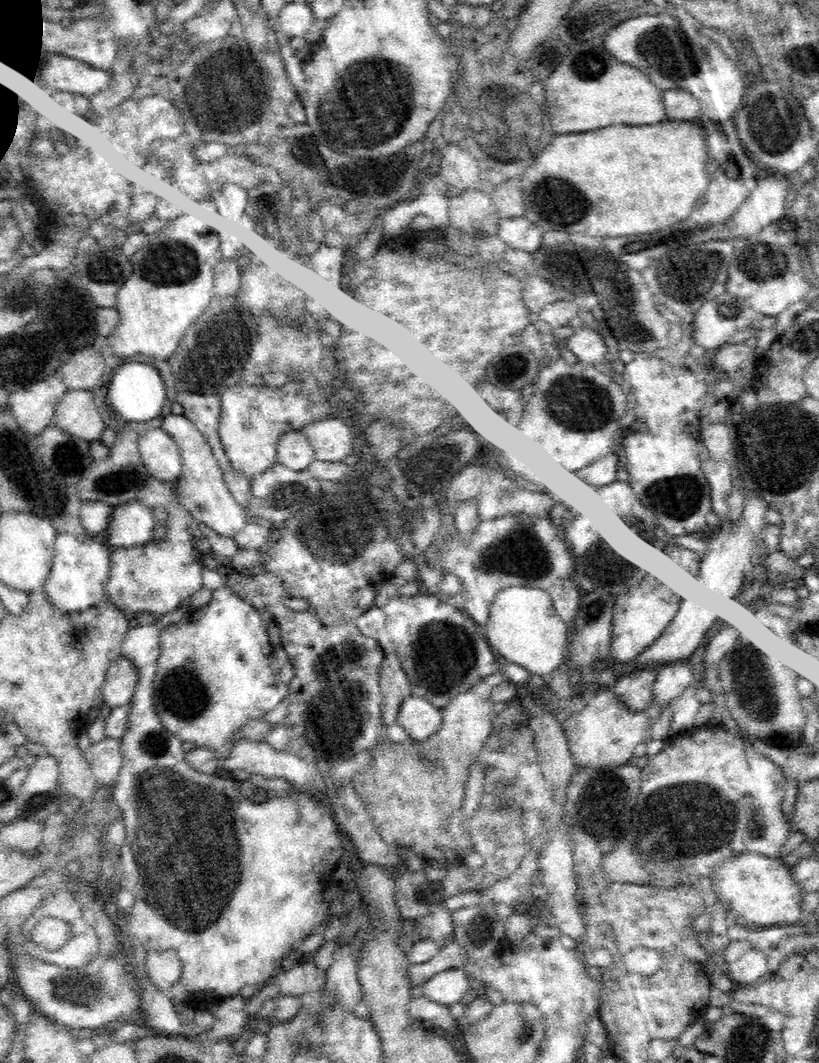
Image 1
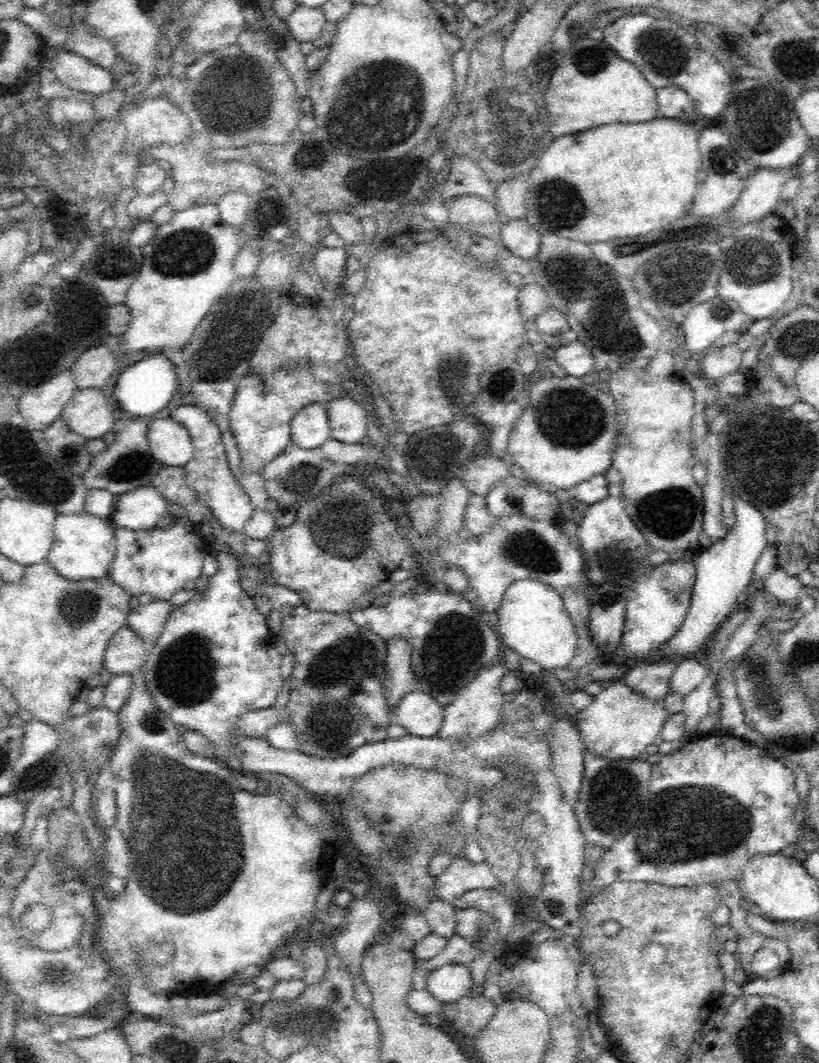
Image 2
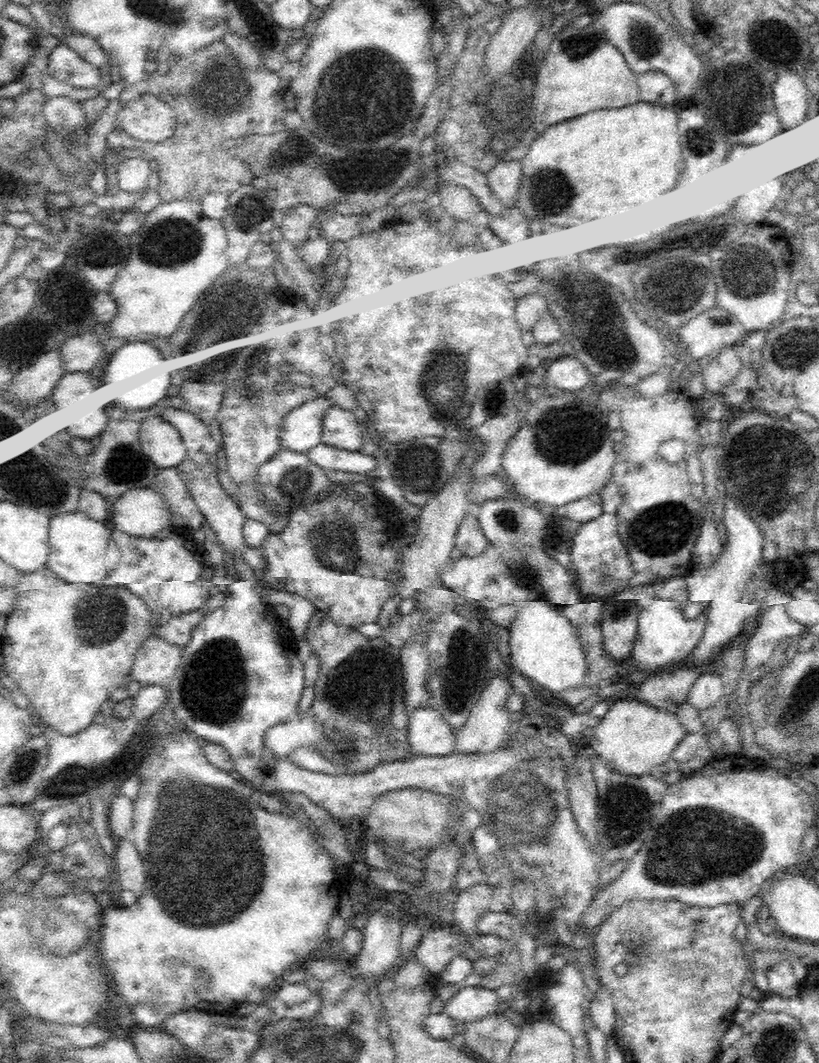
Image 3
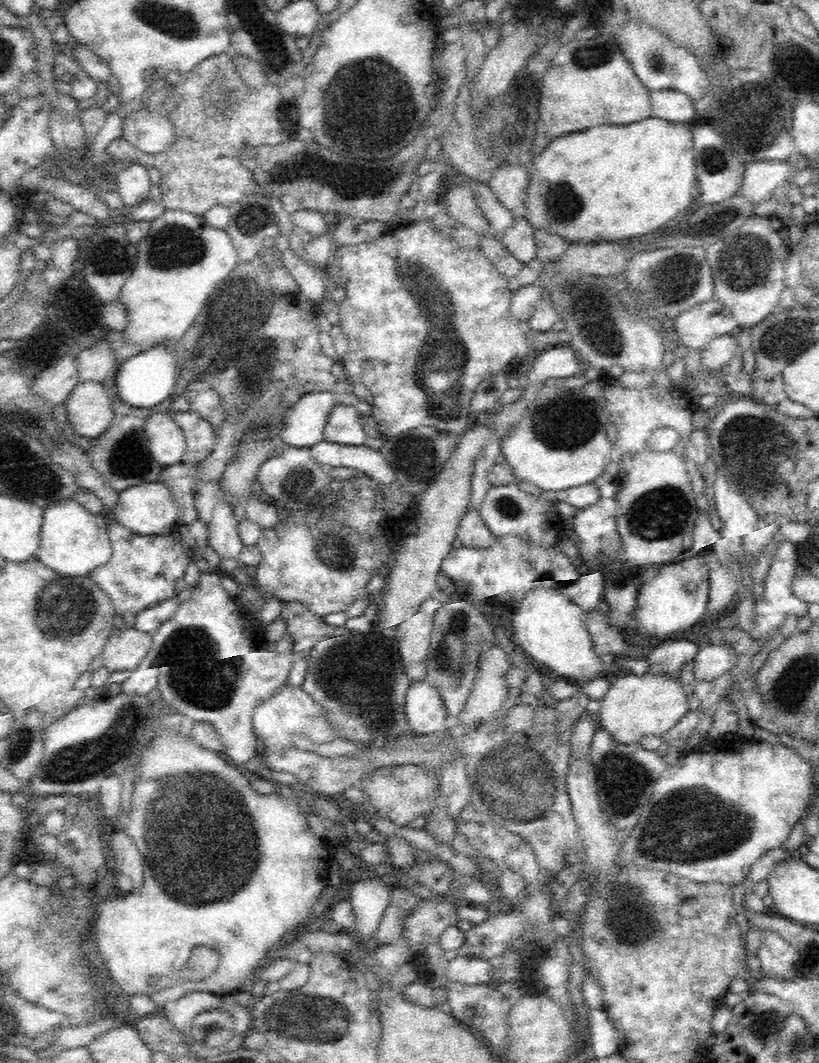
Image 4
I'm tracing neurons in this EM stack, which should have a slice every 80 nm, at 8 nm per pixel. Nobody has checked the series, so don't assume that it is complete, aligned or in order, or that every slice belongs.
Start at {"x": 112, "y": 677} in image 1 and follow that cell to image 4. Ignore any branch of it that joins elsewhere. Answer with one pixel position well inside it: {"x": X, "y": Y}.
{"x": 127, "y": 646}

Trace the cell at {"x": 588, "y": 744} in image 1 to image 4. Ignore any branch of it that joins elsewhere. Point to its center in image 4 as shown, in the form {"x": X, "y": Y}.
{"x": 635, "y": 707}

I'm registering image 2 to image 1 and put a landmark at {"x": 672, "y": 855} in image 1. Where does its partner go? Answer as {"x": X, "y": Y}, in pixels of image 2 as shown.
{"x": 684, "y": 853}

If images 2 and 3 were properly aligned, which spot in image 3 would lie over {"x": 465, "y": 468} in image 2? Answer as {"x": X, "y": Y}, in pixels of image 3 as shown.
{"x": 455, "y": 482}

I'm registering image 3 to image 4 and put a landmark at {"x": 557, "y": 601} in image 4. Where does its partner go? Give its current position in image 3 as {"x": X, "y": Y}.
{"x": 554, "y": 623}

